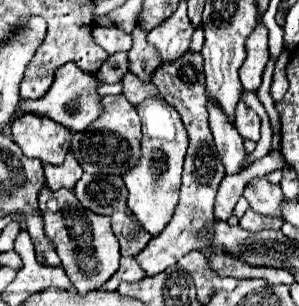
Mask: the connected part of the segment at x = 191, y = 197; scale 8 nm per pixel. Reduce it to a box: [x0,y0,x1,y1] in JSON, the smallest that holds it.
[134,52,224,274]

